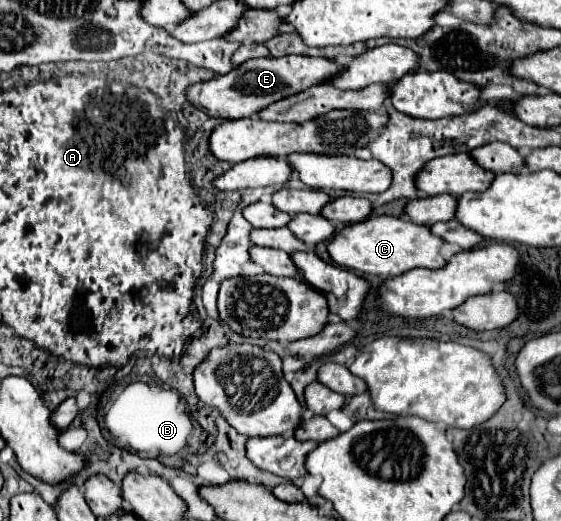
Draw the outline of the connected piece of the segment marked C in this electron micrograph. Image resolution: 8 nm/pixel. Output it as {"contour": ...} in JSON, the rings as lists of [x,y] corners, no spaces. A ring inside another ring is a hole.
{"contour":[[[373,215],[367,217],[365,221],[347,225],[341,231],[337,231],[335,237],[327,241],[327,251],[339,267],[347,267],[353,271],[379,275],[387,279],[387,277],[397,277],[415,267],[427,267],[427,269],[443,267],[445,259],[439,253],[441,243],[443,241],[435,237],[429,231],[429,227],[411,223],[403,217]]]}

